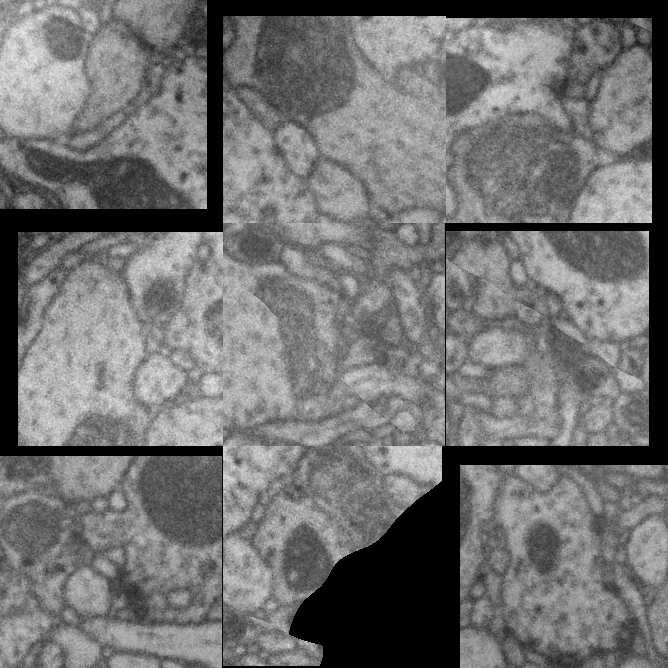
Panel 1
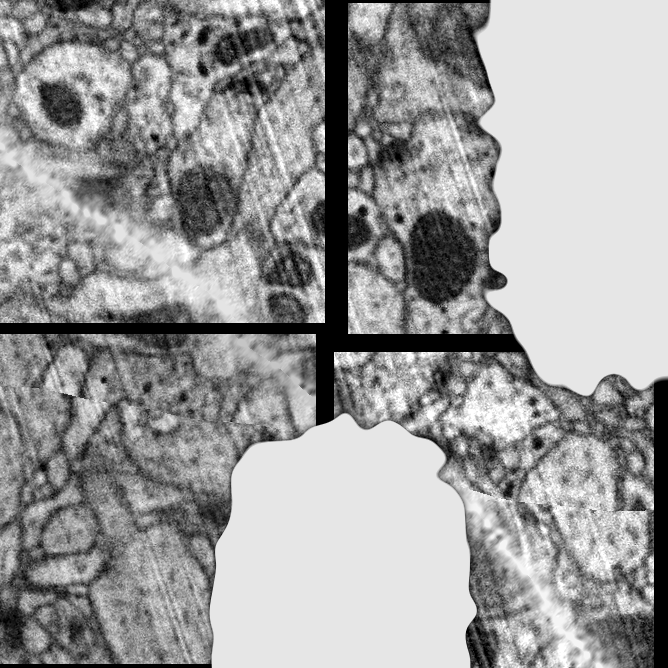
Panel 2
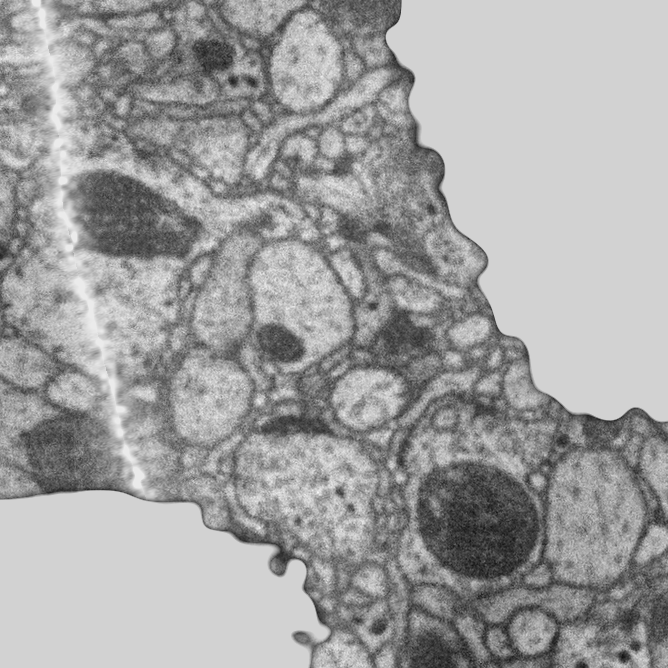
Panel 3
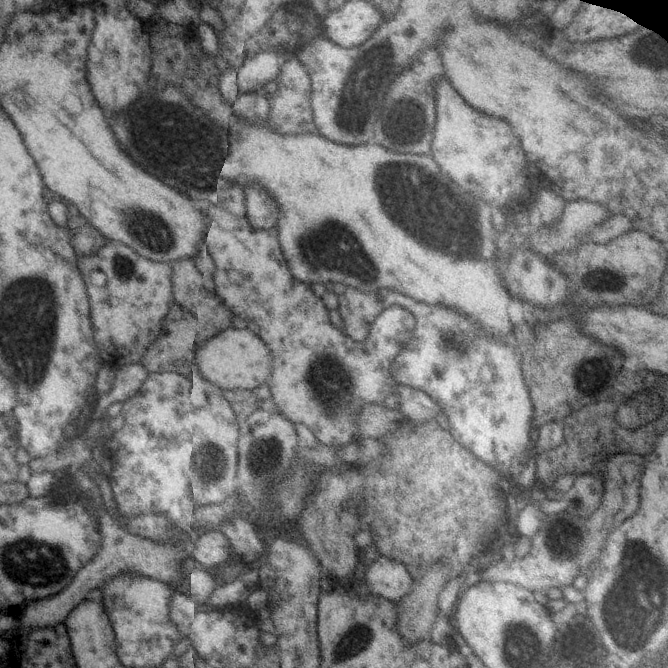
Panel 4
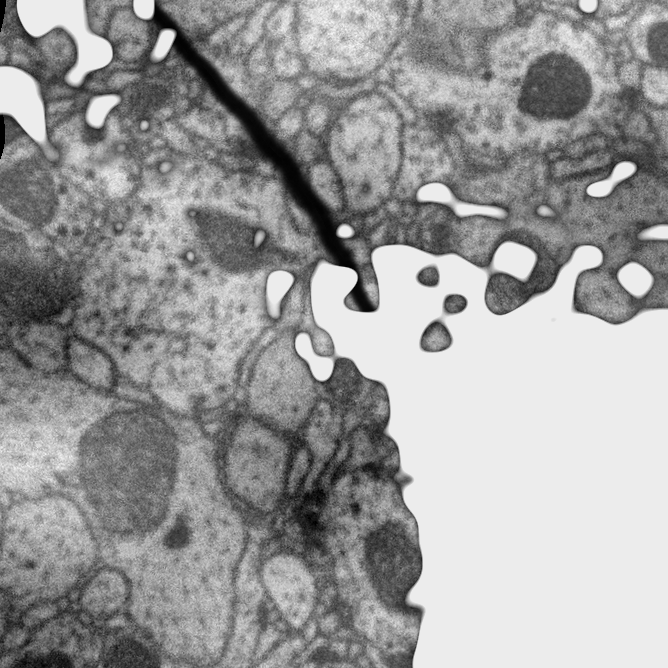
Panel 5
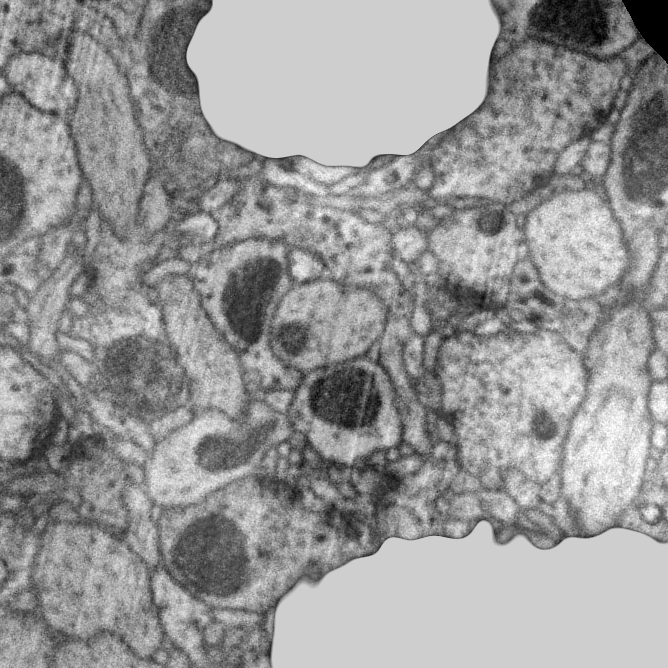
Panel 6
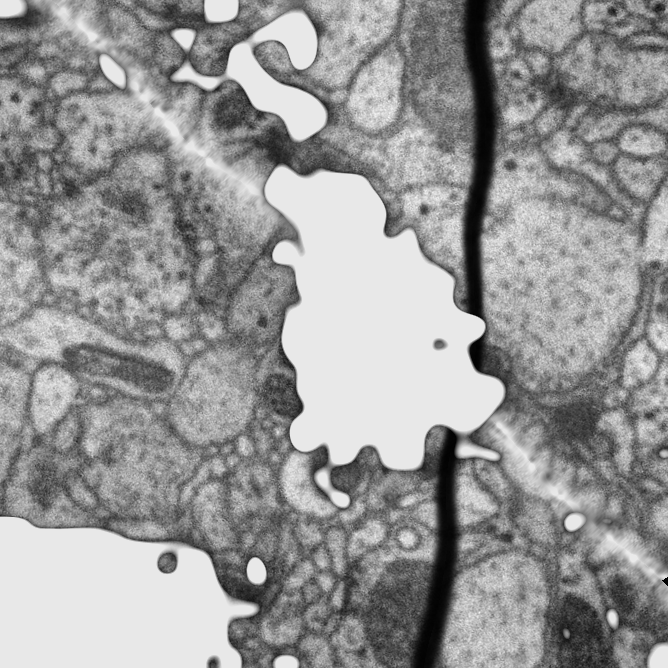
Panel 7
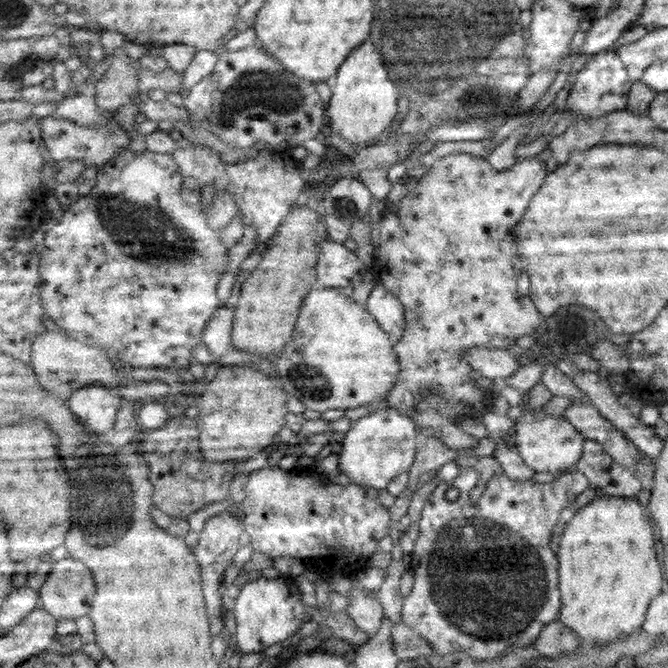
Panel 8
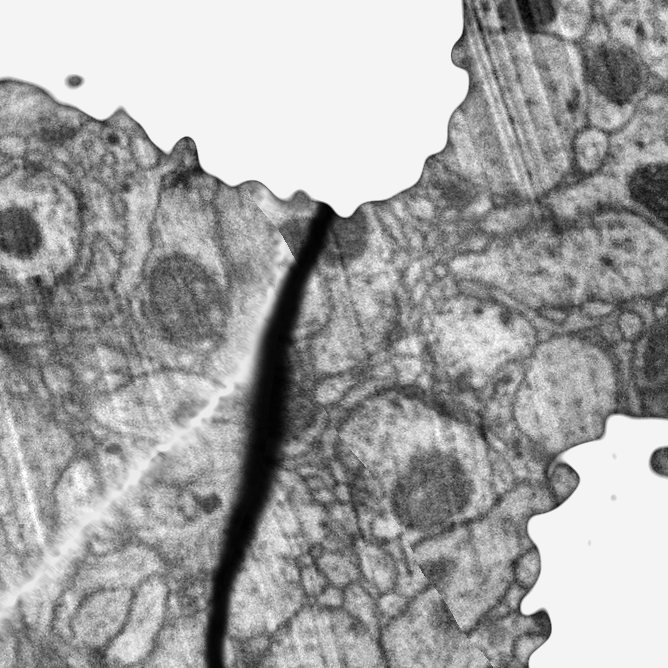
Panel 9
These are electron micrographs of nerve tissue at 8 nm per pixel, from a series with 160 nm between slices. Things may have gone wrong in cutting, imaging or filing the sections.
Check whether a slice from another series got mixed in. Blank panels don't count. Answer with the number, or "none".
4

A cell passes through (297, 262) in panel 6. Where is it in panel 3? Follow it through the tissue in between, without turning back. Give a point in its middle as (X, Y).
(344, 261)

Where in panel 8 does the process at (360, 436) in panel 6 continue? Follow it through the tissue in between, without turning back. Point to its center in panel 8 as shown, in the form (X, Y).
(376, 450)

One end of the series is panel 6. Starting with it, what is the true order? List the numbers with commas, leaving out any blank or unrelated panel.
6, 9, 2, 7, 8, 3, 1, 5

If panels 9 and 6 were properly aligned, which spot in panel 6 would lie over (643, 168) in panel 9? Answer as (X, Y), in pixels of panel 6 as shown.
(525, 18)

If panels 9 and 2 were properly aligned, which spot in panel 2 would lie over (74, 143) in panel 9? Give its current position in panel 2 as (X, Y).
(137, 29)

